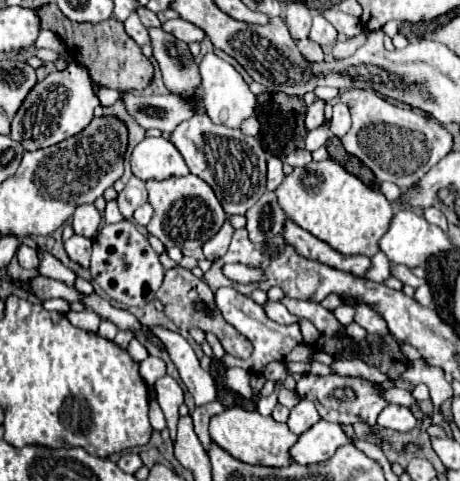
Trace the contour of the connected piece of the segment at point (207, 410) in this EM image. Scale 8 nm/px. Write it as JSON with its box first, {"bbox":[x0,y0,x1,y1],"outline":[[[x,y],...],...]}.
{"bbox":[192,399,224,451],"outline":[[[216,399],[216,401],[212,401],[212,403],[206,403],[206,405],[200,405],[200,407],[196,407],[194,409],[194,413],[192,413],[192,419],[194,419],[194,431],[196,431],[196,435],[198,435],[198,439],[200,439],[200,443],[202,443],[202,447],[206,449],[206,451],[210,451],[210,435],[208,435],[208,423],[210,423],[210,417],[212,415],[216,415],[216,413],[222,413],[224,411],[224,407],[222,407],[222,403]]]}

